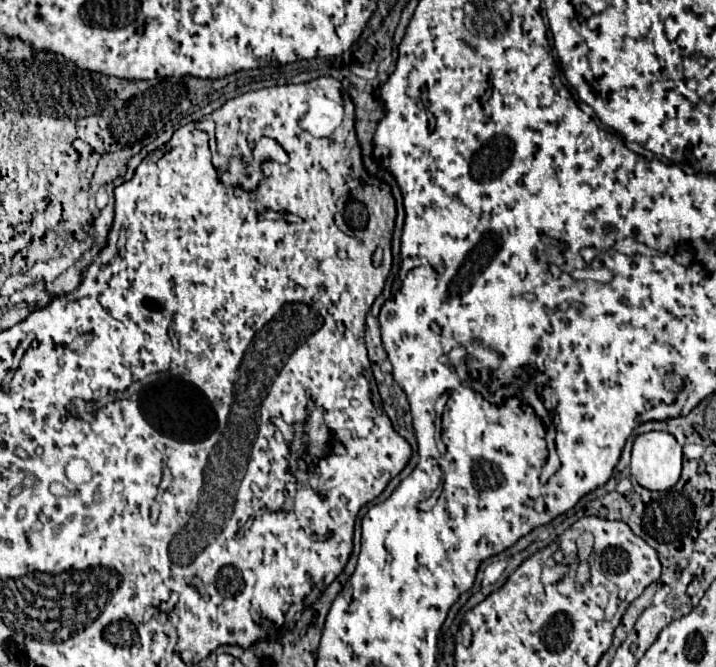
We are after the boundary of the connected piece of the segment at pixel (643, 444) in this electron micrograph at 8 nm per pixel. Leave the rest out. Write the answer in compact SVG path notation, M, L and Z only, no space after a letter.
M669 432L639 434L631 454L631 476L647 490L667 490L681 476L681 446Z

